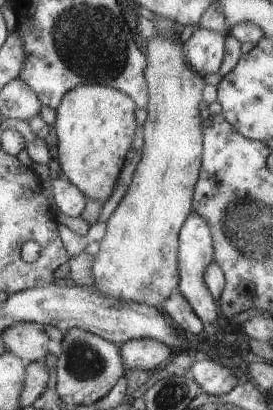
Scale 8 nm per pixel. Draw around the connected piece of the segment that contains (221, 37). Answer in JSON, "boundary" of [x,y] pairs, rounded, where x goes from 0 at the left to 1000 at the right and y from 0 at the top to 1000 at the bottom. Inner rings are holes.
{"boundary":[[[729,68],[674,105],[674,132],[689,156],[744,188],[806,171],[824,127],[832,85]]]}

